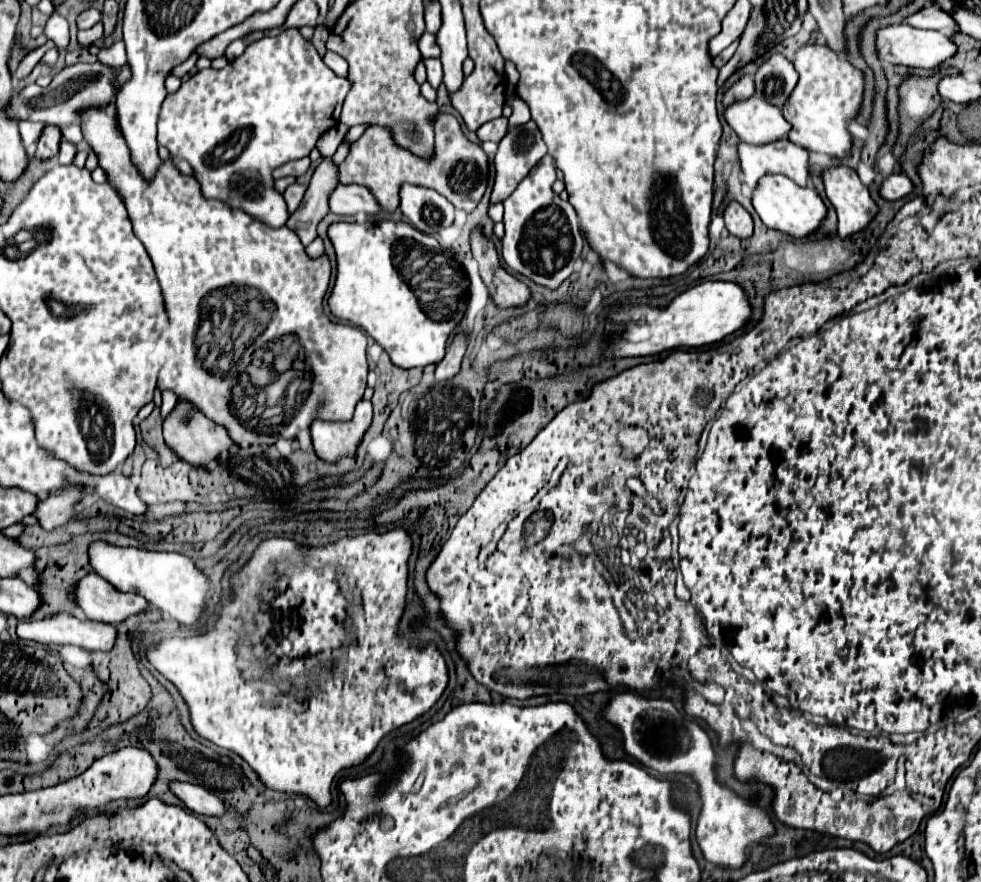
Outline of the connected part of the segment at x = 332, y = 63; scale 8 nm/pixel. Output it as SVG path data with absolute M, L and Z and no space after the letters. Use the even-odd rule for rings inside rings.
M327 51L325 53L325 57L323 57L323 61L325 61L325 65L329 65L337 75L347 75L347 61L343 61L343 57L339 57L337 53L331 53L331 51Z

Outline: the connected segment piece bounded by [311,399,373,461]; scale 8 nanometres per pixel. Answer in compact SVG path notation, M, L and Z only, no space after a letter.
M361 399L355 407L351 421L321 421L311 423L311 439L317 455L325 461L337 461L343 455L353 455L371 425L371 401Z

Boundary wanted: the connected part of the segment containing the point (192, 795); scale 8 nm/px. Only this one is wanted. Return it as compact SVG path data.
M169 781L169 789L175 797L183 801L187 809L197 815L223 815L223 803L213 793L203 789L201 785L193 785L187 781Z

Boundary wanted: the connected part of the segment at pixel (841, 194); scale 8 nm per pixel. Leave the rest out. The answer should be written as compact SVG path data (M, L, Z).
M829 167L821 173L827 199L837 211L839 237L853 235L867 227L869 219L877 213L877 205L869 195L869 189L859 181L851 167Z

